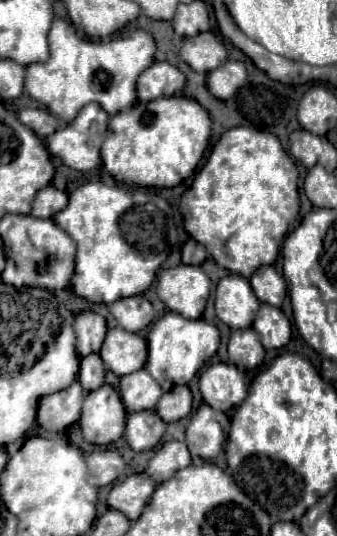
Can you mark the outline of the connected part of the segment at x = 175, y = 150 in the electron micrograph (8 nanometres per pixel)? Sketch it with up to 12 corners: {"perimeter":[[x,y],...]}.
{"perimeter":[[187,96],[135,104],[101,146],[117,182],[173,188],[211,120]]}

